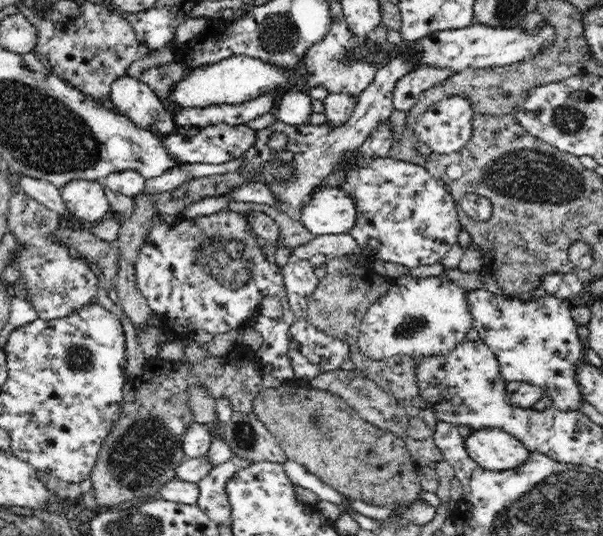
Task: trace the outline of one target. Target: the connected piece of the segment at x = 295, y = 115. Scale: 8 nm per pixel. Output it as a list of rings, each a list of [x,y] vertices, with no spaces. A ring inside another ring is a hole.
[[[285,90],[274,110],[282,123],[293,127],[309,123],[309,116],[313,113],[312,102],[307,92]]]

